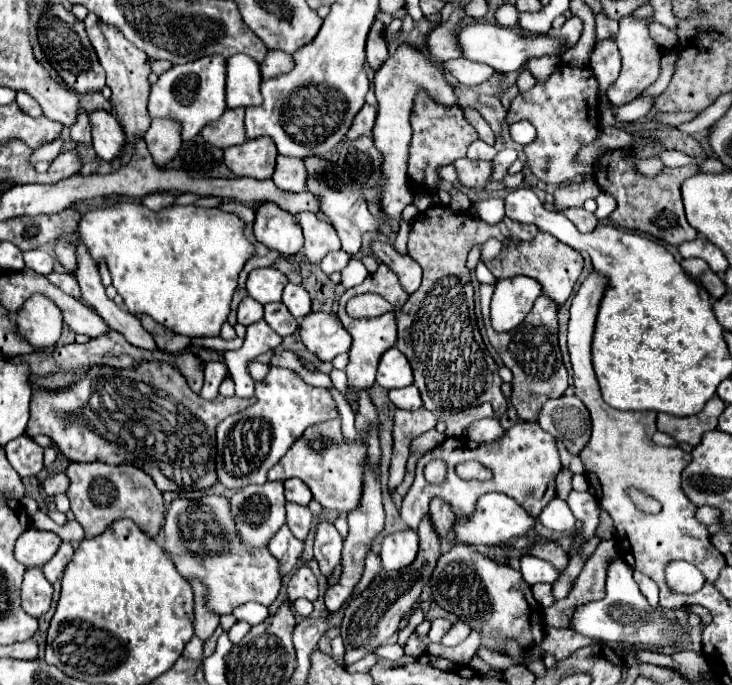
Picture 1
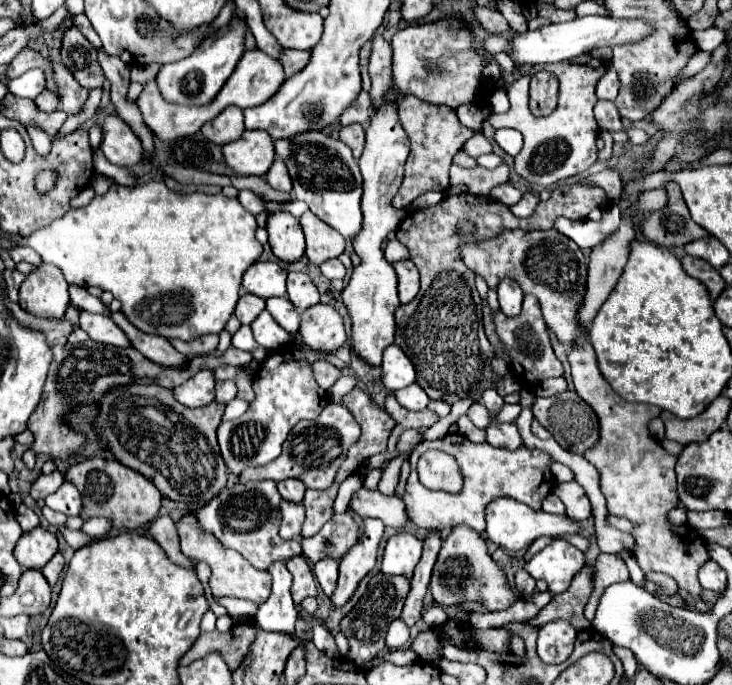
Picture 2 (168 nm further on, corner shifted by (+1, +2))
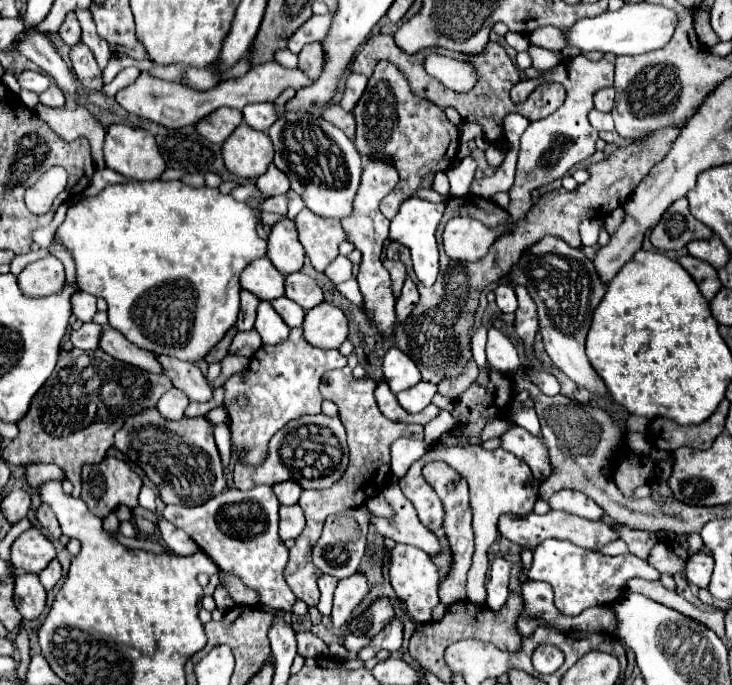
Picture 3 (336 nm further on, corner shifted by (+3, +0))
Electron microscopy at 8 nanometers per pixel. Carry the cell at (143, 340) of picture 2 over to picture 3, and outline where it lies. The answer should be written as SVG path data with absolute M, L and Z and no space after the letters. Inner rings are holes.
M157 356L157 360L161 360L161 366L165 368L165 374L171 378L173 386L183 390L191 402L209 402L213 398L213 388L195 364L177 360L173 356Z

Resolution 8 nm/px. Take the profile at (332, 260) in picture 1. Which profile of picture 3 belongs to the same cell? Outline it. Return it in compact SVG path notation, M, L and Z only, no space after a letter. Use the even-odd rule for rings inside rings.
M337 256L337 258L327 266L325 274L327 274L327 278L329 278L333 284L341 284L341 282L345 282L345 280L351 278L351 268L353 268L353 264L351 264L351 260L349 260L347 256Z

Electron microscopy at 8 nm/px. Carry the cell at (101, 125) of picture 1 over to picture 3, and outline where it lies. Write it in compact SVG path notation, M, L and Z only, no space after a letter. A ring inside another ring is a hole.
M123 124L107 128L105 162L107 168L129 180L157 180L165 170L155 138L145 130Z

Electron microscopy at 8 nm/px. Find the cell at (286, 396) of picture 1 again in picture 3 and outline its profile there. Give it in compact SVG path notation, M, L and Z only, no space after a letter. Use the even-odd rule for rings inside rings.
M293 328L285 342L277 346L263 344L253 354L249 368L243 374L233 374L223 384L223 406L231 416L231 442L235 444L237 452L245 456L245 462L259 464L261 458L265 458L265 448L273 432L277 432L277 428L285 426L289 420L321 412L323 396L319 392L319 380L325 370L339 366L347 366L347 358L339 350L315 348L305 340L303 328ZM239 396L245 396L245 406L237 404Z

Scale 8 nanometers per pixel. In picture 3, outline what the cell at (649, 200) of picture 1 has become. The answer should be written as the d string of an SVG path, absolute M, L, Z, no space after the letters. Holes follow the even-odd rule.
M679 198L667 208L667 214L653 228L651 244L659 250L679 250L691 240L705 240L711 236L711 228L691 216L687 198Z

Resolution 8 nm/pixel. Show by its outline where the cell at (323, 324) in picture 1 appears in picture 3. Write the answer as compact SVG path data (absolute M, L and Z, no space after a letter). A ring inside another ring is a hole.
M321 302L307 310L303 330L309 344L319 348L339 348L347 338L347 318L335 304Z

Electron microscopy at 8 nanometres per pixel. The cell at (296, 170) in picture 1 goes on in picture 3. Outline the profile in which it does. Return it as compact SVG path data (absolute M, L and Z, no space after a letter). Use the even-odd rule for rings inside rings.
M269 164L267 172L257 178L257 188L263 194L267 194L267 196L287 194L287 190L289 190L289 178L275 164Z

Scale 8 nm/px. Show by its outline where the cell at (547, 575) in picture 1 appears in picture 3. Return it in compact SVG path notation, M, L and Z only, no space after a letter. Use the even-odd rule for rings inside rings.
M545 540L545 544L539 544L533 550L533 566L529 570L529 580L543 580L553 586L555 592L555 606L561 614L565 616L577 616L589 606L609 606L615 604L623 594L625 594L625 584L629 578L639 576L639 578L659 578L661 574L645 560L633 556L633 554L623 554L623 556L605 556L599 552L585 552L583 548L577 548L575 544L569 544L565 540Z

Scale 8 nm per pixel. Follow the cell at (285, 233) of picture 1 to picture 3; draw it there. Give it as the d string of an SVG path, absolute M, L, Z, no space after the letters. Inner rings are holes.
M285 218L271 228L267 258L283 276L289 276L303 268L305 250L297 238L297 228L293 220Z

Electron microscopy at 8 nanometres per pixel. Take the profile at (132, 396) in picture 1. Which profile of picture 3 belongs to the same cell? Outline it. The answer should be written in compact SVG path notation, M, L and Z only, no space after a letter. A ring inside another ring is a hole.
M157 408L131 416L115 434L115 448L139 464L159 490L163 504L199 506L223 492L225 478L221 458L213 440L213 426L205 418L165 422Z

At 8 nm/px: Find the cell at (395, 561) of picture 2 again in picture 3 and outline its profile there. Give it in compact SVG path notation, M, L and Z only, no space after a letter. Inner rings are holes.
M397 544L391 550L391 564L389 564L389 578L391 578L391 586L397 594L397 598L405 604L407 614L421 626L431 622L431 610L439 604L439 572L437 566L433 564L431 556L427 556L425 552L421 552L419 548L413 546L405 546L405 544Z

